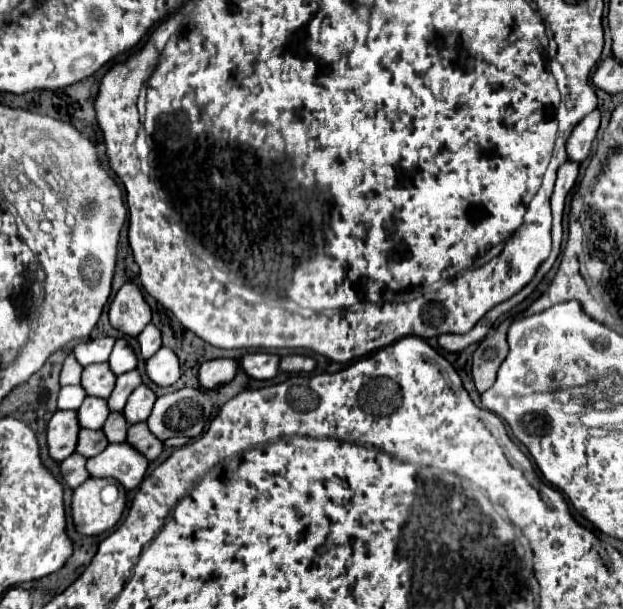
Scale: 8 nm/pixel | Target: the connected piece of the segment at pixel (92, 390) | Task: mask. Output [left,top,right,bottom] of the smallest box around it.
[81,363,115,399]

